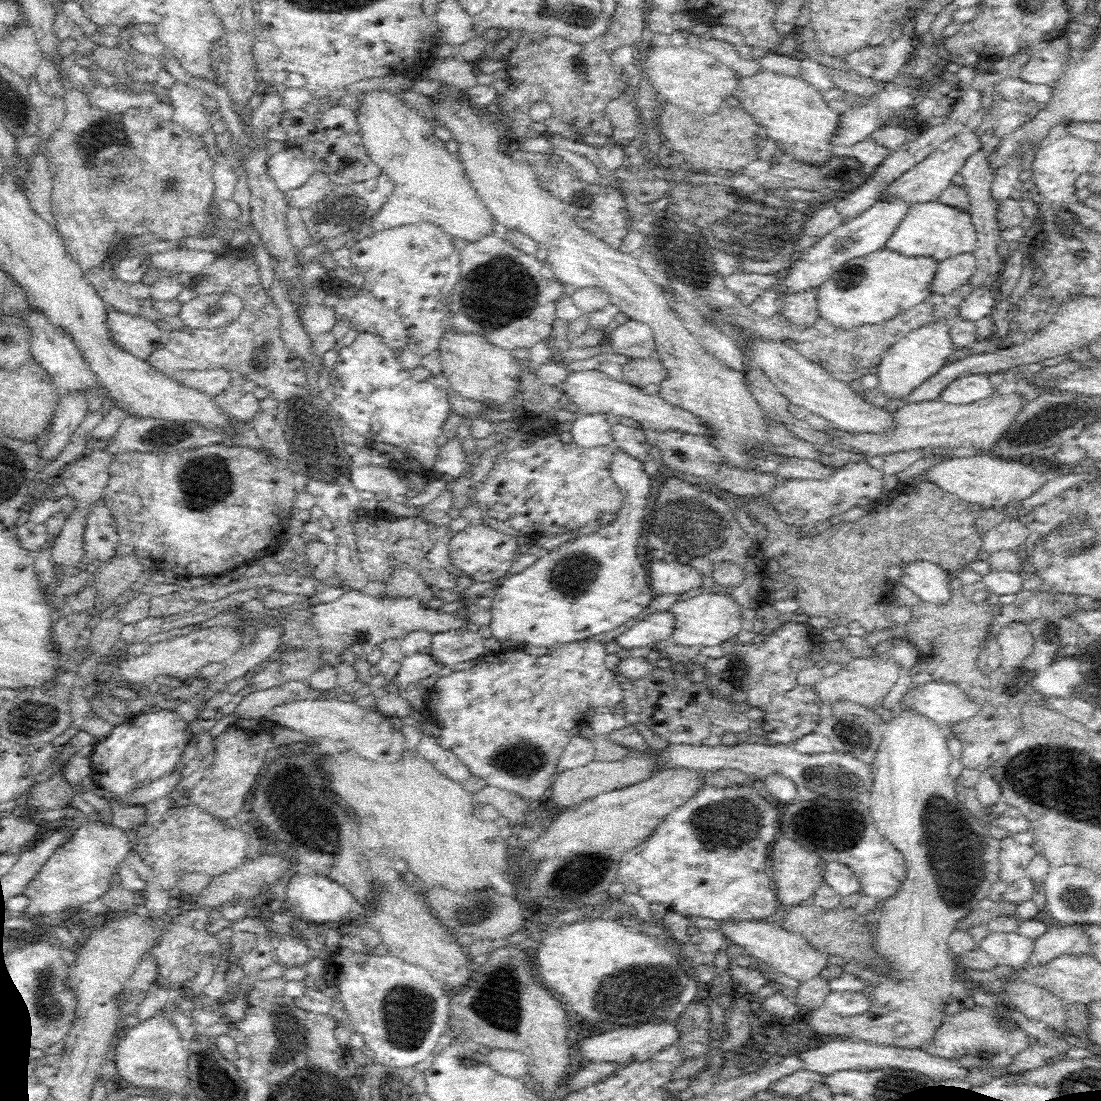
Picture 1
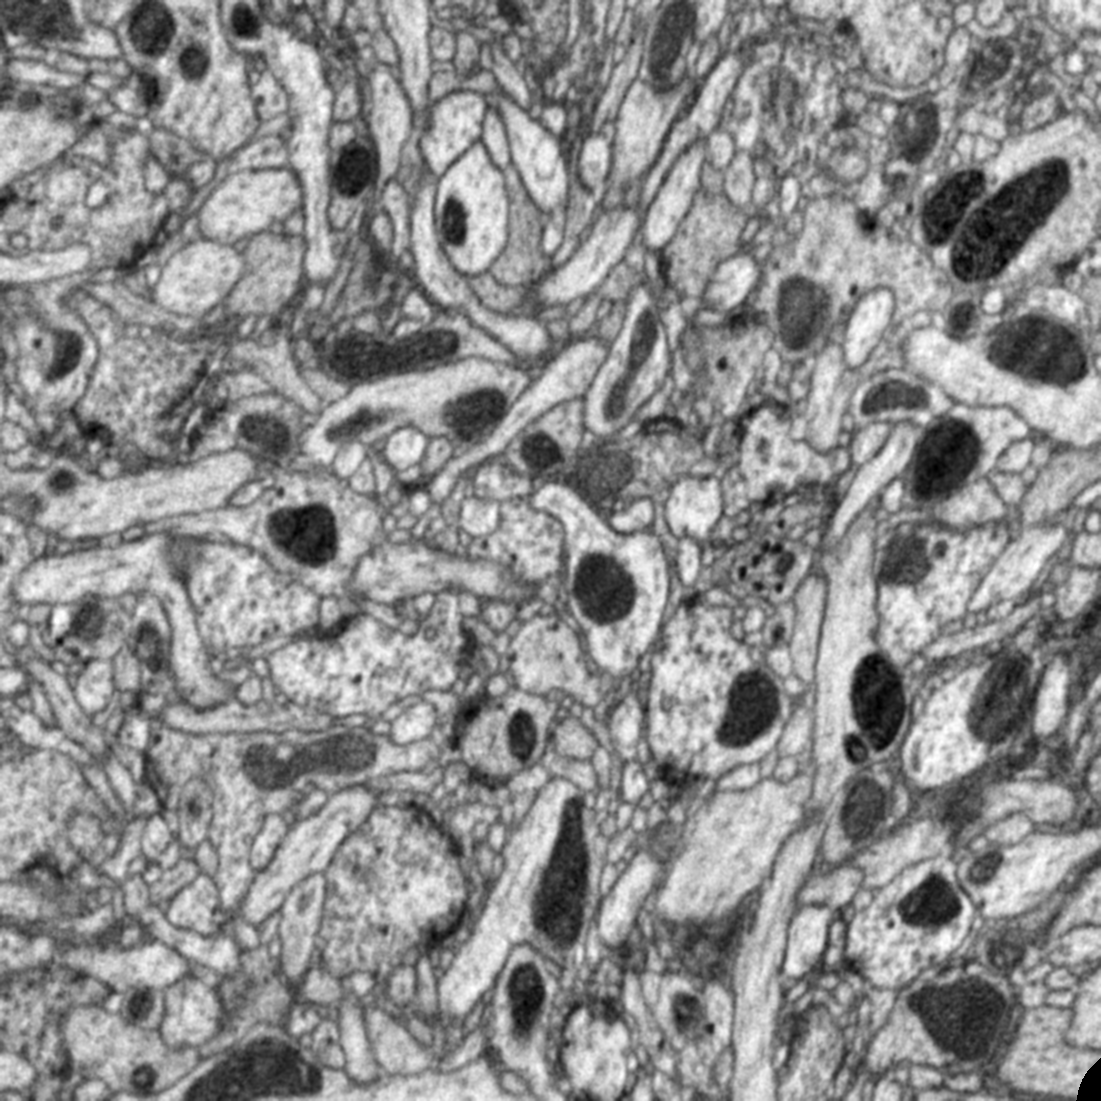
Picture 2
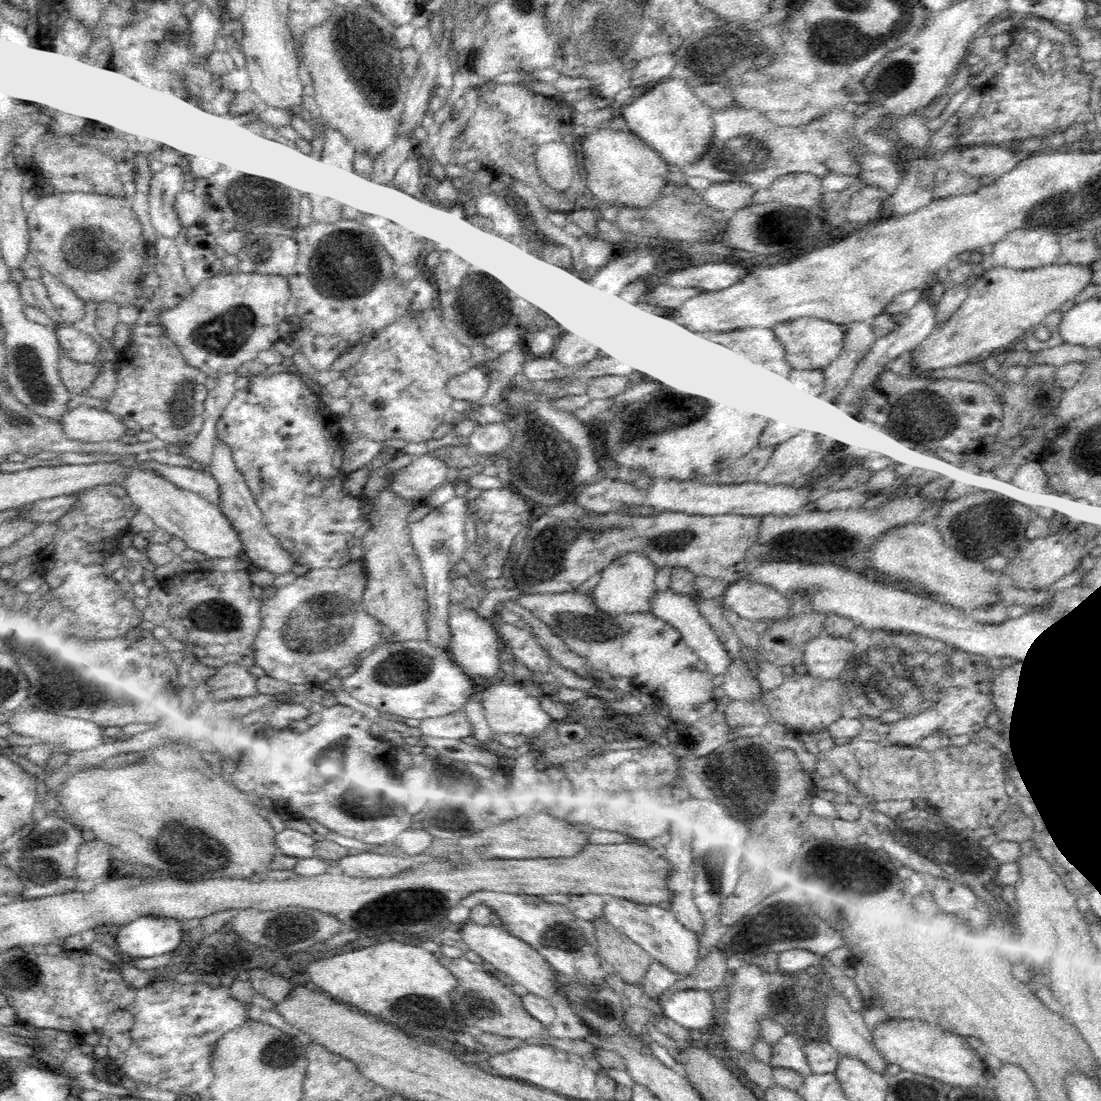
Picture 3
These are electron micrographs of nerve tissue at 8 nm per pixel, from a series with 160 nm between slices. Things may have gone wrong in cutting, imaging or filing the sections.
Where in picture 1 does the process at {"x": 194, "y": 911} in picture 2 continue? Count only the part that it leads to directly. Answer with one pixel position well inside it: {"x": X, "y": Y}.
{"x": 131, "y": 332}

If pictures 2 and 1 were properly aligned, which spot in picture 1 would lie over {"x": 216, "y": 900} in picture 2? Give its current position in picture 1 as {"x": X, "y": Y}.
{"x": 128, "y": 355}

